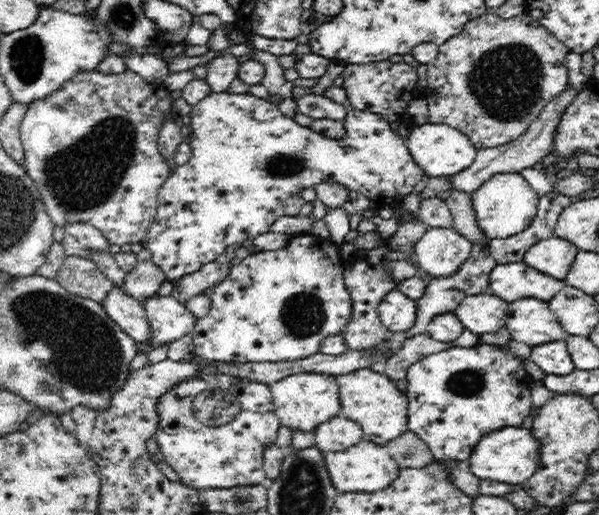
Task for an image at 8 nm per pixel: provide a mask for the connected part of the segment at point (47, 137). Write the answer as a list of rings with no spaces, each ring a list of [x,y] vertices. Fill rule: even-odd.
[[[94,69],[83,70],[83,72],[64,82],[56,92],[51,93],[44,99],[33,101],[28,106],[20,124],[20,137],[25,151],[24,168],[41,193],[45,211],[47,211],[49,218],[55,225],[65,226],[69,222],[89,222],[103,233],[109,243],[119,244],[119,246],[143,241],[145,232],[151,226],[157,212],[161,186],[165,184],[164,182],[173,171],[158,147],[158,132],[161,128],[161,122],[163,122],[165,114],[172,112],[171,104],[173,104],[173,99],[169,97],[167,88],[147,82],[141,75],[129,69],[119,74],[104,74],[104,72]]]

